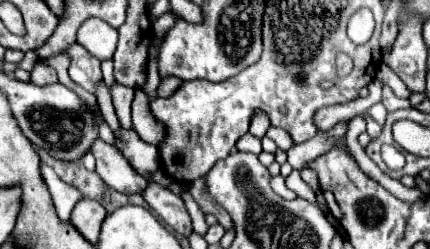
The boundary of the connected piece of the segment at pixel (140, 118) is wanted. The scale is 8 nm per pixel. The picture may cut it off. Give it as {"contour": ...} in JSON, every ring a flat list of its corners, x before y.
{"contour":[[135,89,134,102,132,102,132,124,138,132,138,136,152,144,152,146,158,146,164,142,164,136,166,136,166,126,162,122,158,122,154,118,154,114,150,112,150,104,148,97,142,89]]}

